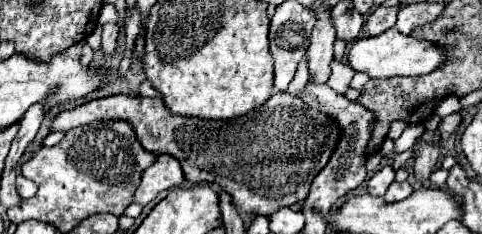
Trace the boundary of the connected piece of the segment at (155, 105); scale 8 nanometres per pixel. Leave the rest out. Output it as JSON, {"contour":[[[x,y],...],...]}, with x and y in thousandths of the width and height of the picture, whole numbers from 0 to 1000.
{"contour":[[[602,397],[564,406],[544,457],[481,509],[411,509],[357,491],[332,423],[237,406],[129,474],[108,560],[141,560],[199,509],[266,509],[299,637],[361,662],[394,782],[452,782],[481,833],[481,868],[523,919],[560,919],[614,859],[631,859],[643,774],[676,714],[705,585],[705,543],[668,474],[643,466]]]}

